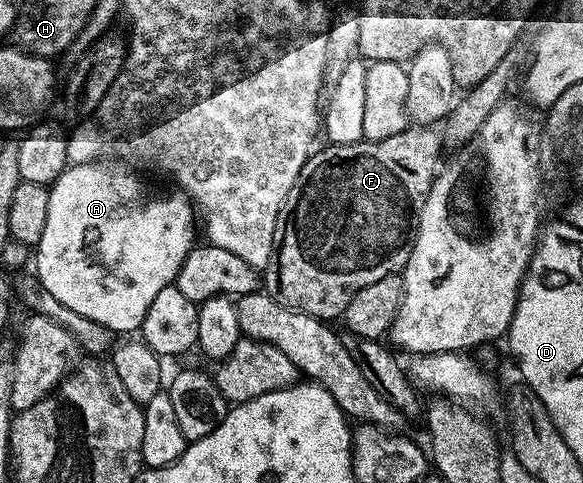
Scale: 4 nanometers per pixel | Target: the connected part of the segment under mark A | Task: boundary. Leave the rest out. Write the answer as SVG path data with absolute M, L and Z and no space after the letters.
M105 161L89 162L84 165L72 164L64 169L62 174L49 187L47 221L44 223L44 233L36 247L38 255L35 253L32 258L32 266L34 264L35 268L38 269L38 273L36 273L37 280L41 282L44 289L47 289L48 292L55 296L56 300L72 311L78 312L80 316L84 316L88 320L94 320L116 334L132 330L137 331L141 327L143 318L147 314L147 308L152 304L153 297L160 292L161 288L173 283L181 264L187 258L188 252L196 244L196 238L194 238L196 214L190 200L184 196L166 199L144 198L143 194L138 192L136 188L136 178L133 174L135 173L125 165Z

